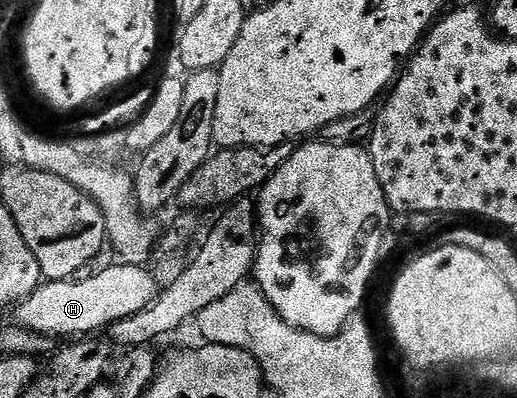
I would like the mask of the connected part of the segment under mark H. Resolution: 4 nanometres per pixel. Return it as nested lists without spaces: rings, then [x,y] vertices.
[[[120,261],[114,263],[114,267],[105,267],[94,275],[86,274],[84,278],[42,282],[22,303],[16,304],[16,322],[41,335],[89,337],[104,332],[115,321],[139,313],[139,309],[147,309],[159,293],[156,277],[145,271],[149,269],[144,266],[131,267]]]

